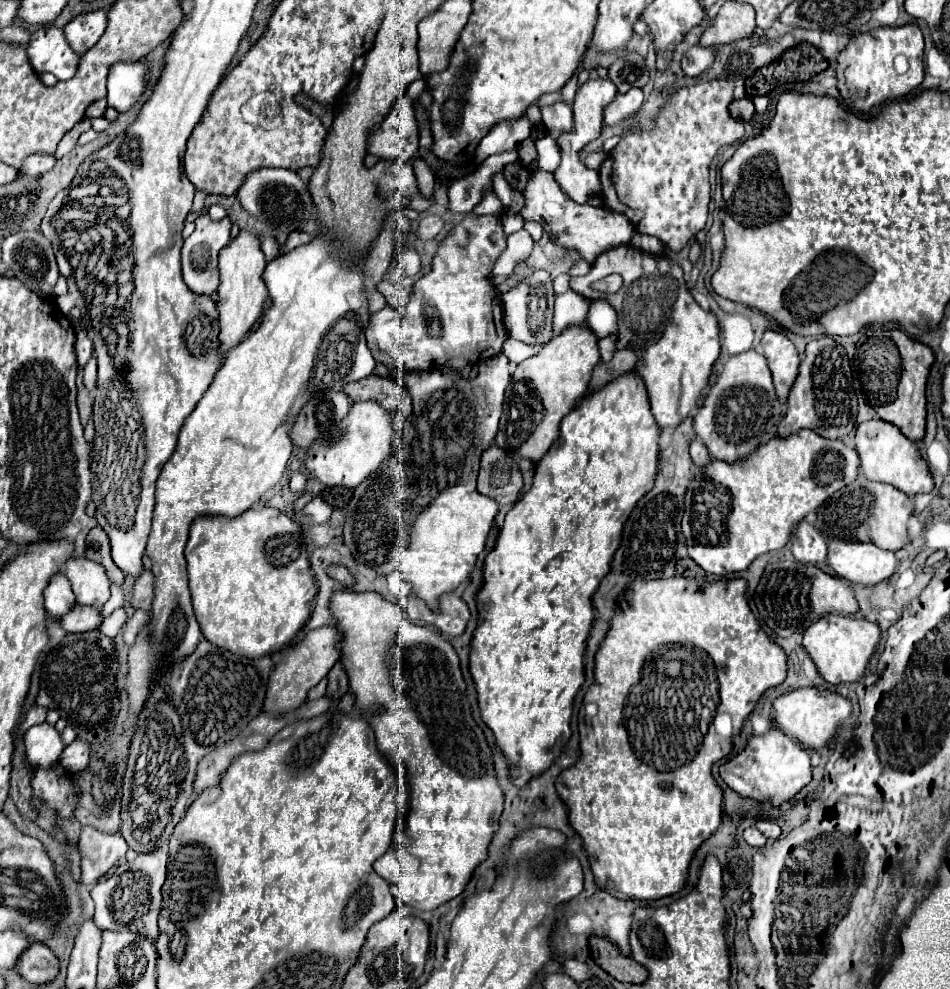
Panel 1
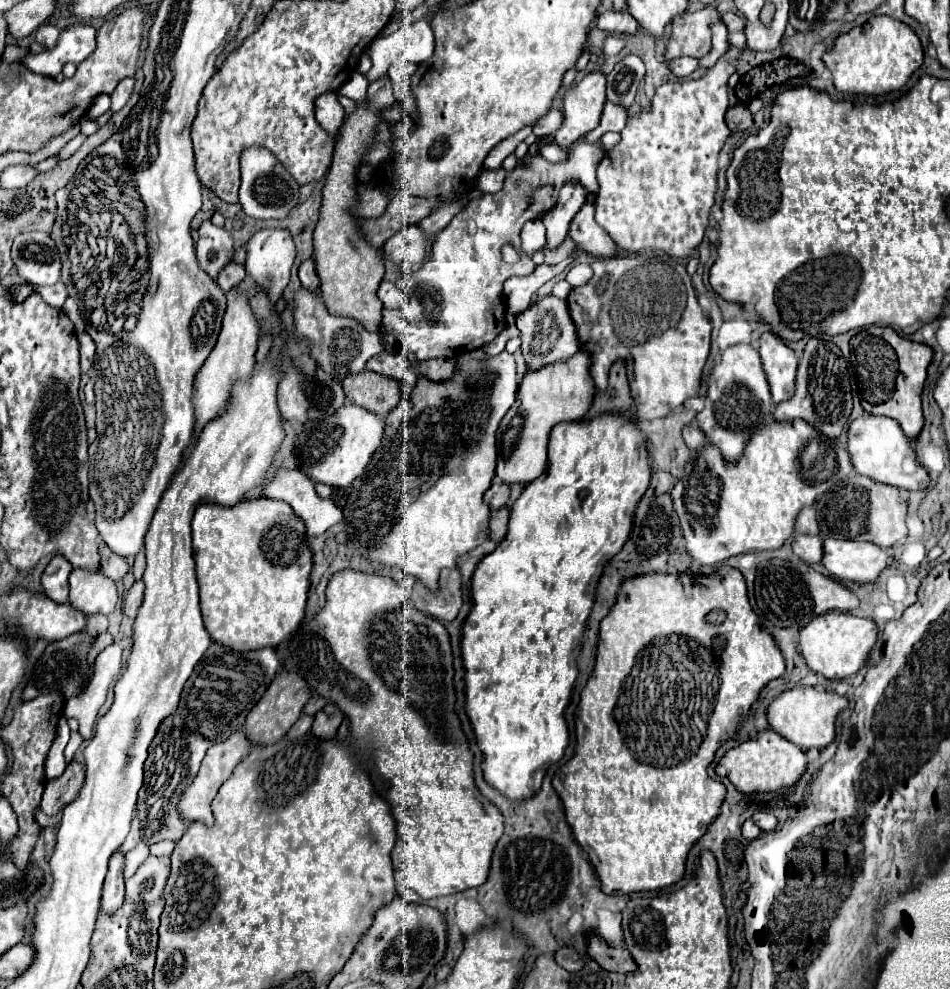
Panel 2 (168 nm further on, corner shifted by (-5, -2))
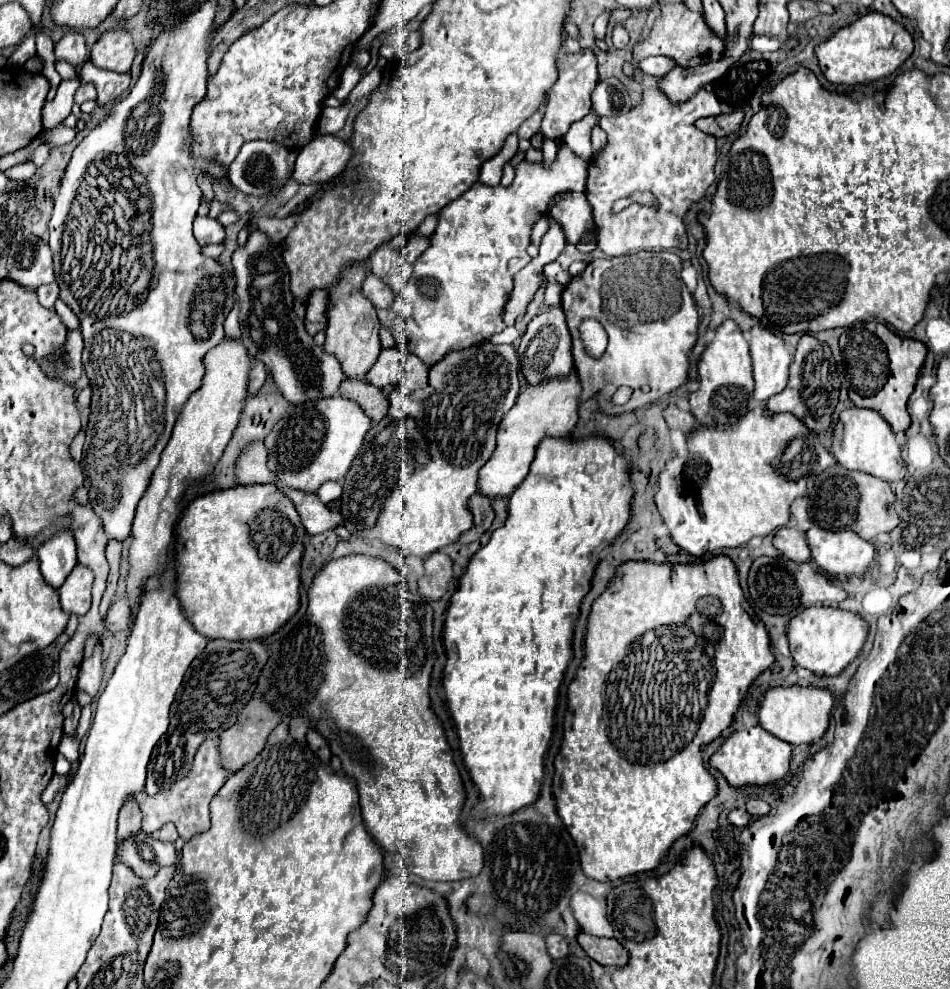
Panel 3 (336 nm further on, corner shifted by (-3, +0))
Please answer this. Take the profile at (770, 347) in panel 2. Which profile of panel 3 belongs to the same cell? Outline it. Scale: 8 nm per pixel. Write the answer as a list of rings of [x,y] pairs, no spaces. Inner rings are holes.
[[[763,326],[751,328],[751,358],[755,378],[755,400],[769,400],[787,386],[791,354],[785,342]]]

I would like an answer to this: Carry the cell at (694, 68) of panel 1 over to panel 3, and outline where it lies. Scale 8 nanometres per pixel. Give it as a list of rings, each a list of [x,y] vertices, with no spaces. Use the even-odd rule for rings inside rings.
[[[649,56],[645,60],[639,62],[639,68],[645,72],[645,74],[651,74],[651,76],[665,76],[667,72],[671,72],[675,68],[675,60],[669,60],[665,56]]]

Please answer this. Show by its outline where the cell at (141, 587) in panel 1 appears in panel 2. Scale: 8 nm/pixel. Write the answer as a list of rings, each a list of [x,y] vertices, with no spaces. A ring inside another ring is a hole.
[[[137,580],[137,582],[129,588],[129,592],[127,592],[127,596],[125,596],[123,614],[129,616],[129,618],[135,618],[139,606],[141,606],[141,602],[143,602],[143,582]]]

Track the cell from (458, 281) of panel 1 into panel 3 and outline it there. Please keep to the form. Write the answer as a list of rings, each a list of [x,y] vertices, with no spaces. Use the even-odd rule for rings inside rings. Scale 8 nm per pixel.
[[[561,146],[557,160],[549,168],[539,162],[533,164],[521,160],[515,166],[515,180],[507,188],[475,182],[473,188],[469,188],[459,200],[453,200],[447,208],[439,212],[439,224],[431,236],[431,248],[427,248],[427,252],[423,252],[423,256],[419,256],[419,260],[415,262],[407,286],[397,296],[391,308],[377,310],[381,324],[391,326],[393,330],[401,330],[403,338],[407,340],[407,350],[417,354],[429,366],[437,364],[439,360],[443,360],[445,354],[453,350],[481,344],[489,340],[495,332],[501,332],[505,328],[503,308],[507,304],[507,296],[511,294],[513,278],[531,260],[531,256],[527,254],[527,246],[533,220],[537,220],[549,210],[551,200],[555,200],[557,194],[573,190],[585,192],[587,168],[589,160],[577,156],[567,146]]]

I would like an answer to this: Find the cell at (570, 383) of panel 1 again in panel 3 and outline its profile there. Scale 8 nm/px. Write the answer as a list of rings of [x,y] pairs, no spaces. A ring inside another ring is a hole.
[[[569,372],[569,376],[543,380],[537,386],[527,386],[519,396],[515,406],[503,416],[497,428],[497,448],[479,472],[479,490],[487,496],[509,496],[529,474],[531,462],[535,458],[535,448],[545,436],[569,436],[577,424],[581,384],[579,376]]]

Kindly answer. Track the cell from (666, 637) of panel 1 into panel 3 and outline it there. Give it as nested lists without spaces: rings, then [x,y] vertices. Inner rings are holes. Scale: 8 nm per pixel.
[[[713,556],[711,560],[705,560],[701,564],[687,564],[687,566],[675,564],[671,568],[669,580],[667,580],[667,570],[663,570],[663,564],[655,562],[625,562],[617,568],[615,578],[609,582],[607,590],[593,602],[589,614],[587,636],[585,636],[585,660],[581,662],[575,680],[568,686],[563,744],[555,758],[555,776],[553,776],[553,796],[557,800],[557,812],[579,848],[581,868],[585,876],[605,882],[605,880],[621,880],[641,872],[651,872],[665,860],[673,842],[685,836],[695,826],[695,818],[699,816],[703,806],[717,796],[719,790],[717,780],[703,766],[705,764],[703,748],[711,744],[715,738],[719,738],[721,732],[733,722],[733,716],[739,704],[743,702],[751,682],[773,662],[775,656],[771,652],[769,634],[759,634],[757,622],[747,612],[747,602],[739,588],[737,568],[731,562],[731,558]],[[667,628],[675,628],[673,634],[679,634],[677,628],[689,628],[695,638],[667,638]]]

